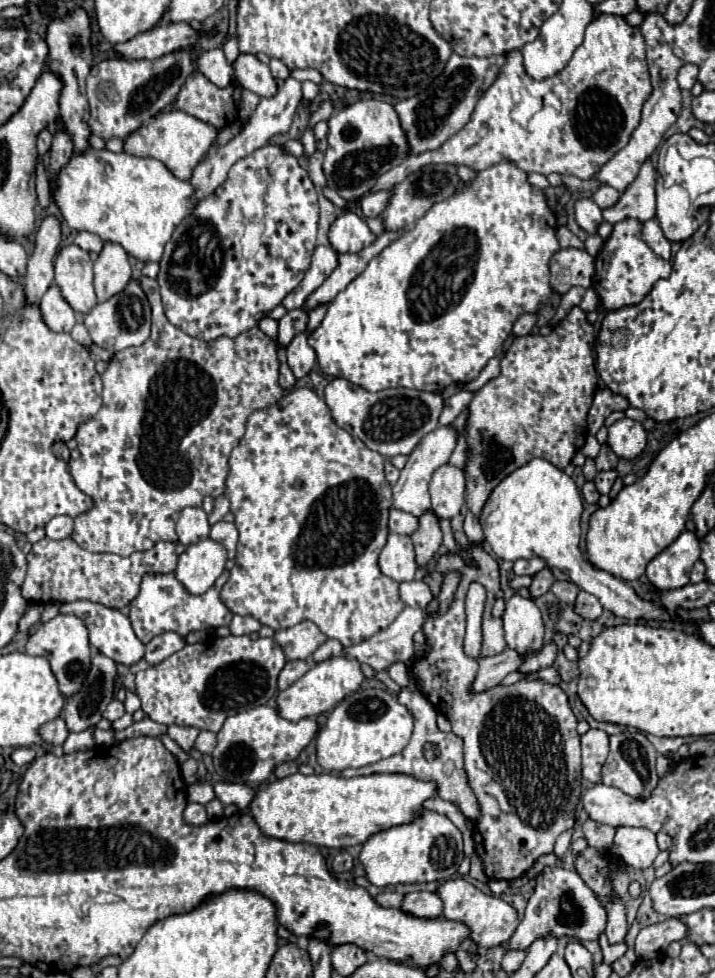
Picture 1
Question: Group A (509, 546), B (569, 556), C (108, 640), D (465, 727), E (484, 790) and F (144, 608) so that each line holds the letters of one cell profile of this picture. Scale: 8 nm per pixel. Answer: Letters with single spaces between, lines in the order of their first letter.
A B
C
D E
F

